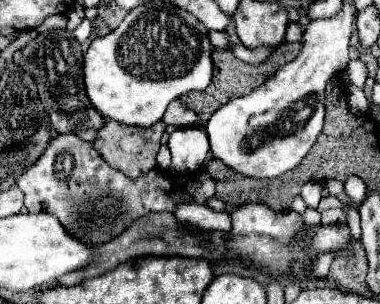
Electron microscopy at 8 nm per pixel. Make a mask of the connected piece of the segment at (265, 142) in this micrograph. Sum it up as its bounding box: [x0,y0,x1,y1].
[205,17,351,177]

